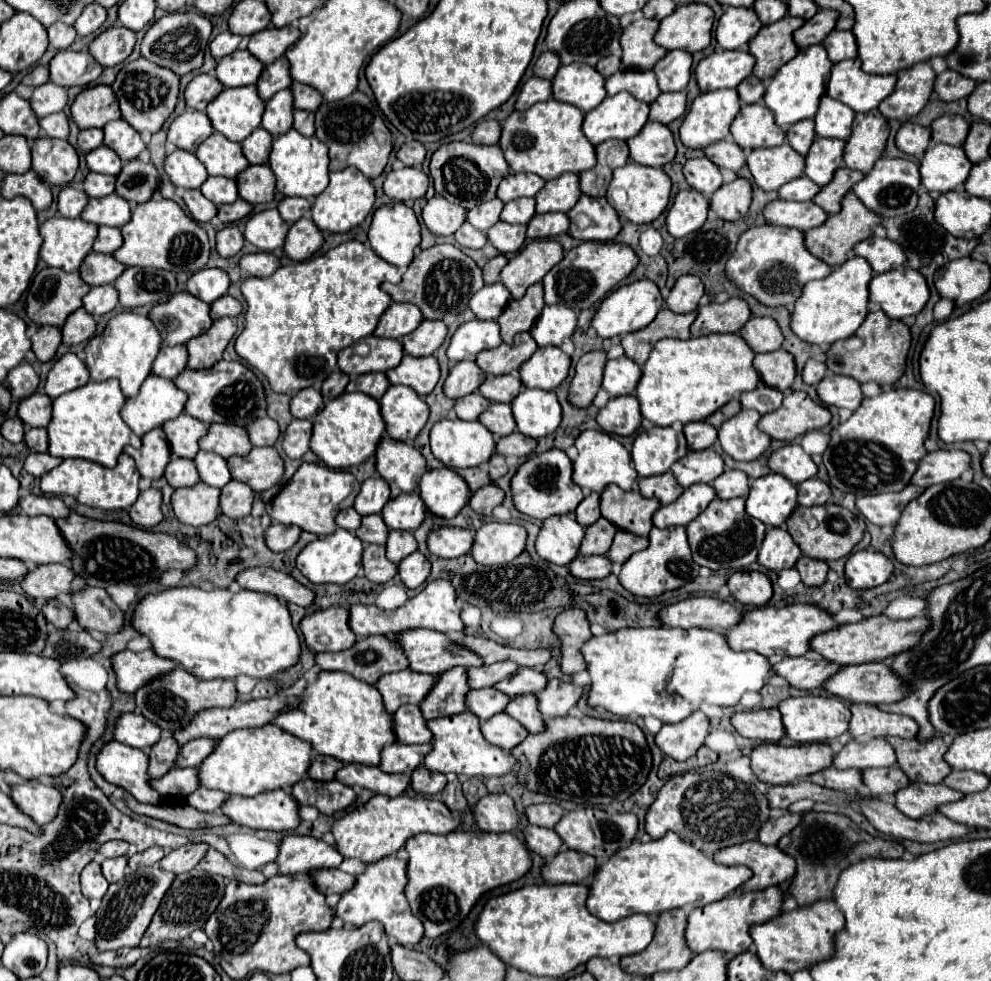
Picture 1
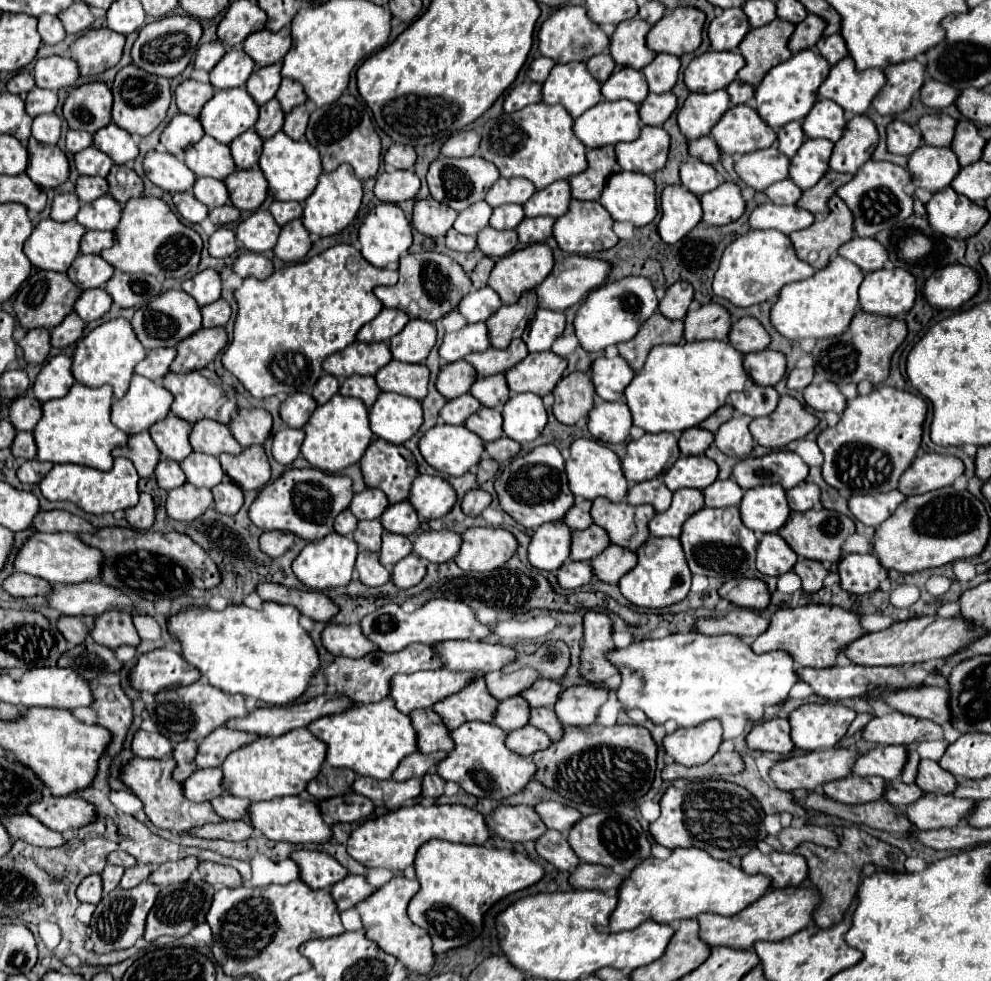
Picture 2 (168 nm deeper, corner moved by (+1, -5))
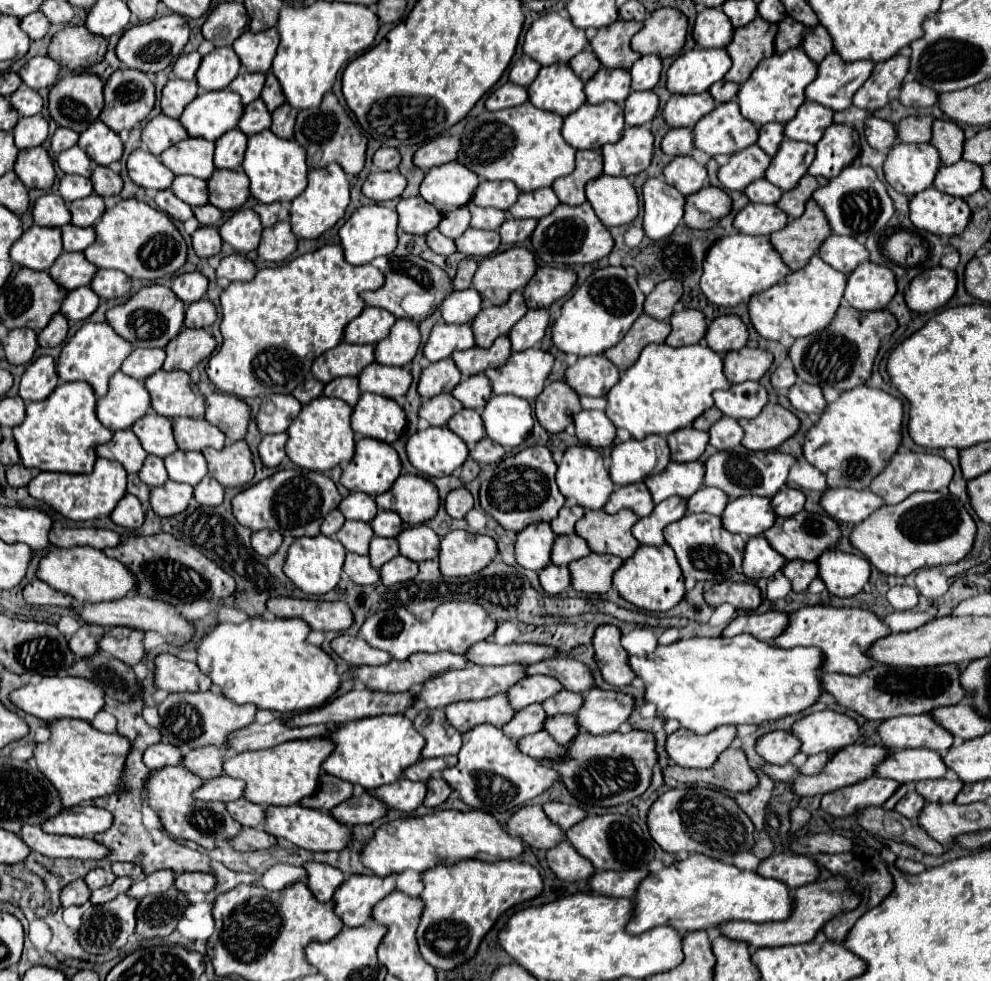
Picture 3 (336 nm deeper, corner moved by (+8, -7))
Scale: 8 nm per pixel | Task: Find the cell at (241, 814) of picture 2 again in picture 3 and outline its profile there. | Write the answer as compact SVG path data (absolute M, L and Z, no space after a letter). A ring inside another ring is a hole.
M237 799L231 803L225 803L227 811L231 813L231 817L237 819L237 823L247 825L247 827L263 827L263 819L265 819L265 809L247 801L247 799Z

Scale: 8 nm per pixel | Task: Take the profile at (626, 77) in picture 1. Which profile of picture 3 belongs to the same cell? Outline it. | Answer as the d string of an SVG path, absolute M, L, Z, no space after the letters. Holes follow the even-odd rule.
M607 69L595 73L585 83L585 95L589 103L603 103L603 101L617 101L623 103L631 93L631 75L625 69Z

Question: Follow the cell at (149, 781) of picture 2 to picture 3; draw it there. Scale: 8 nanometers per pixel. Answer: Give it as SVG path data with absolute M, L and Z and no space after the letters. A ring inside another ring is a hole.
M181 763L177 767L163 767L159 771L151 771L145 779L145 799L149 807L159 815L159 821L167 833L179 839L195 841L205 849L213 849L217 841L227 841L229 837L237 835L241 825L231 819L225 805L221 801L197 801L191 797L191 793L201 785L203 781L195 775L191 775Z

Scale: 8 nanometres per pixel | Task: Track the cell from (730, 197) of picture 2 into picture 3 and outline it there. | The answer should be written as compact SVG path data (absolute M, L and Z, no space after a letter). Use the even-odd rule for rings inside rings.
M703 187L687 197L685 223L691 229L711 229L731 211L731 197L719 187Z

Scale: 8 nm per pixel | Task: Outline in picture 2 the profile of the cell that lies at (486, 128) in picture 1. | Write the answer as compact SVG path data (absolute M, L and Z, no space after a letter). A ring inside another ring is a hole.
M460 131L452 135L442 147L440 153L442 157L470 157L478 149L478 133L474 131Z

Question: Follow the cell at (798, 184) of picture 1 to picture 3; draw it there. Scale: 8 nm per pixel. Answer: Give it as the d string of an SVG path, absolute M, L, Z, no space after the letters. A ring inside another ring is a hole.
M757 179L745 189L745 193L753 203L777 203L779 195L783 195L783 191L767 179Z

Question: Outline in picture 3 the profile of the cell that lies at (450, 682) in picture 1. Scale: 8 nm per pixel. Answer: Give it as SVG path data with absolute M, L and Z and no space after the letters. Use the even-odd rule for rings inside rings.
M493 695L491 699L451 703L445 707L445 715L447 721L459 733L465 733L479 723L491 723L495 727L503 727L515 715L515 711L511 709L505 695Z

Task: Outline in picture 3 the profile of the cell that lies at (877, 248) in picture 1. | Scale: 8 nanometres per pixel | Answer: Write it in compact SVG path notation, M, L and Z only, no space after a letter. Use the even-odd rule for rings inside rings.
M831 235L819 247L819 257L837 271L849 275L857 267L857 263L865 263L869 259L869 251L857 239Z

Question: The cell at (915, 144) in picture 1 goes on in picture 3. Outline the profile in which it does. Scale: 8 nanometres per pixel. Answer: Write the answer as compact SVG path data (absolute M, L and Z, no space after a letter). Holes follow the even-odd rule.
M871 117L871 119L867 119L865 137L867 137L867 141L873 149L887 153L897 141L897 129L895 129L893 123L889 123L885 119Z

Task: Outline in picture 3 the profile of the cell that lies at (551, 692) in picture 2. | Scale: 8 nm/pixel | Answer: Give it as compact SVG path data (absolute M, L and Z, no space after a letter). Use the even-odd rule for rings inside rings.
M559 691L559 695L553 695L551 699L545 699L541 705L547 711L547 715L557 715L557 713L569 713L575 715L577 709L581 707L583 695L573 693L573 691Z

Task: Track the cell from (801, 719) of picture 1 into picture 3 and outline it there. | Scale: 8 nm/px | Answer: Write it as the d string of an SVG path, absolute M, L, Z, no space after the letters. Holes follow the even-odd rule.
M831 709L801 717L793 723L791 733L801 741L801 751L805 755L815 755L819 751L837 753L859 739L857 721Z

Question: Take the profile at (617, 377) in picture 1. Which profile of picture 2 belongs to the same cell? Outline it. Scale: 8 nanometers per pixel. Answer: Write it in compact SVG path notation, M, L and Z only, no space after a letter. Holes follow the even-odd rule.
M616 355L614 359L598 357L590 367L590 379L594 383L594 391L604 401L618 401L626 385L632 381L634 371L626 365L626 361Z

